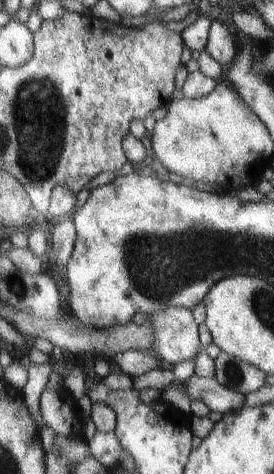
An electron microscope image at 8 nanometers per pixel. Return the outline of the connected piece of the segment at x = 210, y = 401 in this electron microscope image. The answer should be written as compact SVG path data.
M193 374L183 382L182 390L191 402L203 401L213 412L240 412L246 406L246 396L239 391L223 386L216 378L208 379Z

